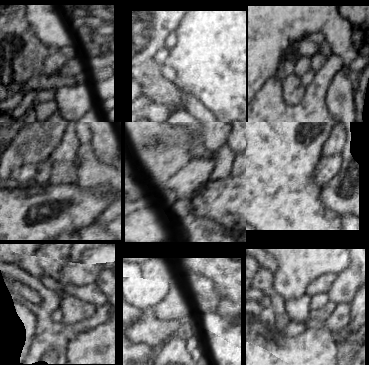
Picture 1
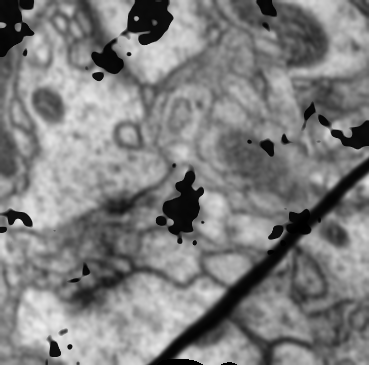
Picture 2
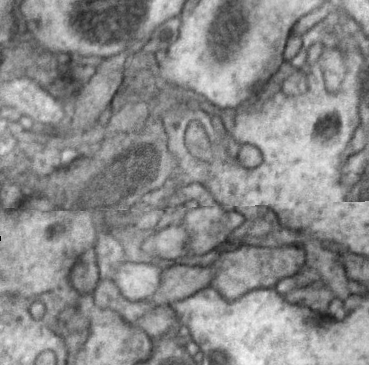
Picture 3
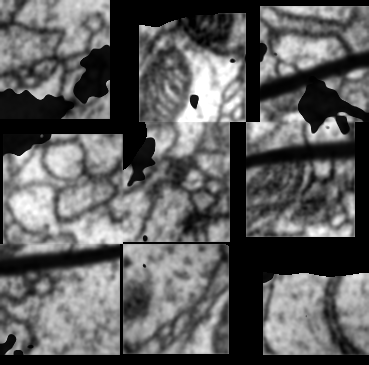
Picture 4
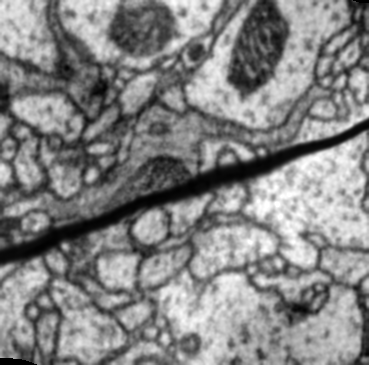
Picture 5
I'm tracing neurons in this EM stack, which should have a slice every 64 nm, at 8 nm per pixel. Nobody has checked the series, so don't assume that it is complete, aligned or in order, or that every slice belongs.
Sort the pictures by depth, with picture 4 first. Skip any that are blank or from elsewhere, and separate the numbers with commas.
4, 5, 3, 2, 1

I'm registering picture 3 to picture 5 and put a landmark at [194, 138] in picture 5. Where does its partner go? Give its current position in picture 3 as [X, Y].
[165, 119]

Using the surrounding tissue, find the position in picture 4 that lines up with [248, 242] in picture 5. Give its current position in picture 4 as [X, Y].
[25, 47]

